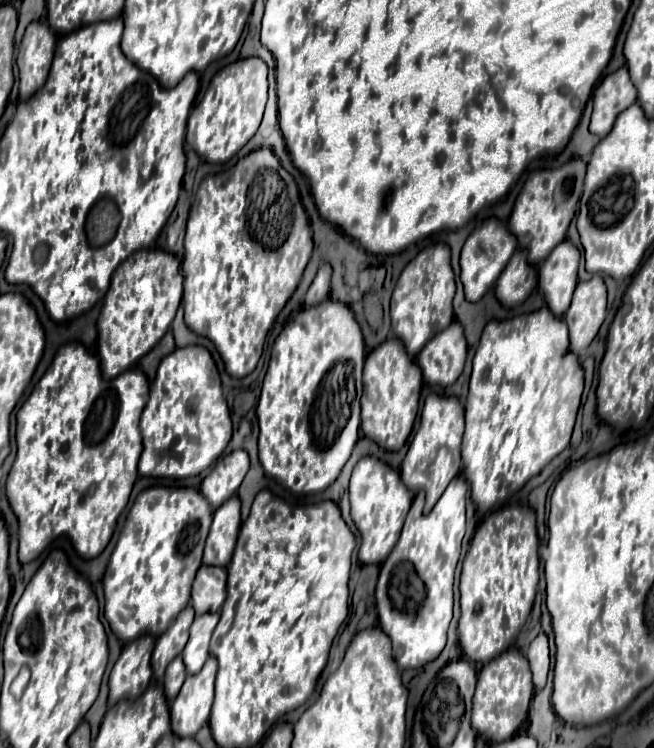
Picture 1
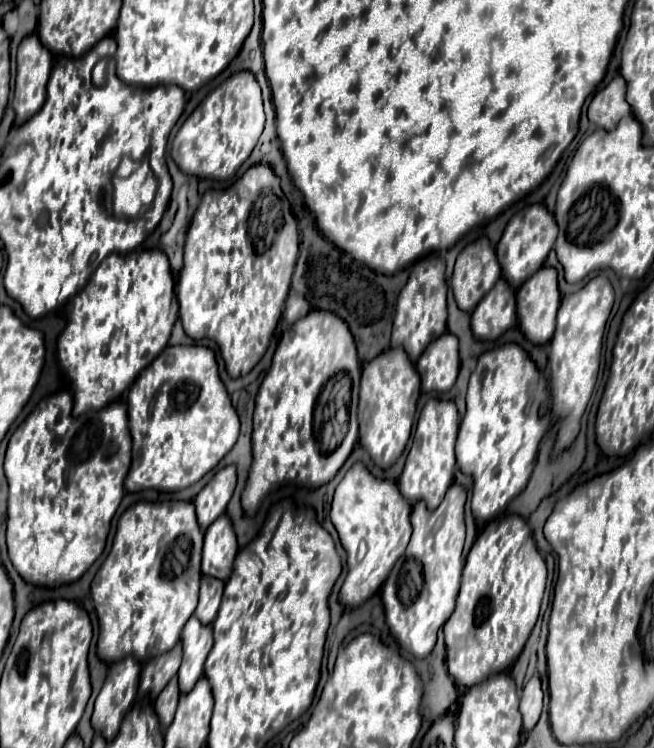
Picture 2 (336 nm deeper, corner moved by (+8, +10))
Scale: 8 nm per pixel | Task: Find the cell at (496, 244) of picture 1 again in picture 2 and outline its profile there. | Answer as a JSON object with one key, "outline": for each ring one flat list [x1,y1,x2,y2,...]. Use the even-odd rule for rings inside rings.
{"outline":[[483,236,465,246,455,262,451,288,455,302,463,312,473,312,479,300,501,278,501,268,489,240]]}

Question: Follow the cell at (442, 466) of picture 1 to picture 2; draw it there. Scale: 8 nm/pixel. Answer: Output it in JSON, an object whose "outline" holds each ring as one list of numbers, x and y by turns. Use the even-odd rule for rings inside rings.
{"outline":[[429,400,425,404,417,422,415,440,405,462,405,470,397,482,405,500,413,504,425,500,429,510,435,510,441,504,447,488,453,484,457,430,459,430,459,414,457,406,451,400]]}

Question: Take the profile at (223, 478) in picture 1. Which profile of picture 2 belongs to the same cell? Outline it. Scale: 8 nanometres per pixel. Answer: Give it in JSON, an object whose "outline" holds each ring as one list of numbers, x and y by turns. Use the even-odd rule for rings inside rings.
{"outline":[[225,466,195,496,193,504,197,508,197,522,201,532,205,532,213,524,213,520,217,520,225,512,235,490,235,482,237,482,235,466]]}

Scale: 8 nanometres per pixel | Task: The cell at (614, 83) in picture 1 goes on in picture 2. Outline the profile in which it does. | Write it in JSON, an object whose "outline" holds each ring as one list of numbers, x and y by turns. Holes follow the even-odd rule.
{"outline":[[615,76,607,88,595,94,587,112,589,120,607,132,627,114,631,114,631,108,625,100,625,80,621,80,621,76]]}

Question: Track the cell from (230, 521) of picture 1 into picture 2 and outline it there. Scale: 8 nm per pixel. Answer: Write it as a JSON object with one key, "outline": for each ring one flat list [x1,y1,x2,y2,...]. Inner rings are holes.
{"outline":[[227,516,215,520,205,532,203,546,203,574,219,580,229,580,233,570,233,560,237,556,237,538]]}

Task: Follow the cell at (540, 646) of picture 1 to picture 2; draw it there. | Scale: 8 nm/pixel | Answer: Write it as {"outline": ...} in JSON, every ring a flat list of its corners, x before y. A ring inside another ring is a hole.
{"outline":[[537,674,525,684,519,710,523,714,525,732,531,732,535,728,539,716,541,716,541,710,543,710,543,692,541,692,541,682,539,682]]}

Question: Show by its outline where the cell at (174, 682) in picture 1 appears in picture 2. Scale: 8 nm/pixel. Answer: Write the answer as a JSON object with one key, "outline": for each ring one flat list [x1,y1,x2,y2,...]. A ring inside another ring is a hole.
{"outline":[[173,678,165,686,161,696,155,700,155,714,159,716,161,730,169,728,169,724,173,722,173,716,175,716,175,710,177,710,177,700,179,700,179,686,177,686,177,678]]}

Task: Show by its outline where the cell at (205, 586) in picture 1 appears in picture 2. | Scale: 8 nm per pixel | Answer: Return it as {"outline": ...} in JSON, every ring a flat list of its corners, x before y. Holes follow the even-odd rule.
{"outline":[[203,576,201,578,201,592,199,592,199,606,195,610,195,616,199,618,201,624,213,624,219,604,221,604,221,596,223,596,223,588,225,582,211,578,211,576]]}

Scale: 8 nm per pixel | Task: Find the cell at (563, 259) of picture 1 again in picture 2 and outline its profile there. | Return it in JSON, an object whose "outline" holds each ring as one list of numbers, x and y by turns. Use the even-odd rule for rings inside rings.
{"outline":[[541,268,517,290,517,318,519,328,527,340,541,346,553,336,555,316,559,310,561,294,557,288,555,268]]}

